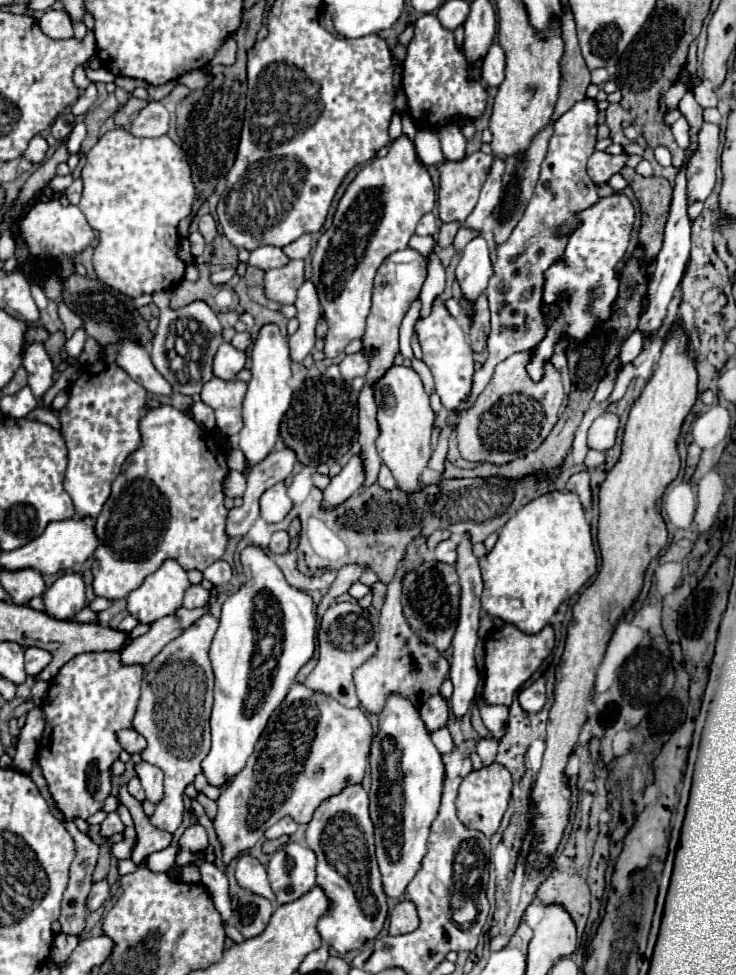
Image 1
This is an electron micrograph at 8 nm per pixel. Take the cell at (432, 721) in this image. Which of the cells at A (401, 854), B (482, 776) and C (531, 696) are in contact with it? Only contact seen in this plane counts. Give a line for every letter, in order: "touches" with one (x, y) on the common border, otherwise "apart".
A: touches (423, 722)
B: apart
C: apart

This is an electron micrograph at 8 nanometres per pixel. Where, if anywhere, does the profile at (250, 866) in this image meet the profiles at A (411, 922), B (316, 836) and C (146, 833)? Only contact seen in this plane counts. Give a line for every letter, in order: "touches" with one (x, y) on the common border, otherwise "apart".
A: apart
B: apart
C: apart

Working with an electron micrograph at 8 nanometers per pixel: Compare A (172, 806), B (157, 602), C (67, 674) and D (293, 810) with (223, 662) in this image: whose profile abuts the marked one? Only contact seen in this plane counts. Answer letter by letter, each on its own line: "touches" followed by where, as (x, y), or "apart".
A: touches (213, 695)
B: apart
C: apart
D: touches (259, 736)

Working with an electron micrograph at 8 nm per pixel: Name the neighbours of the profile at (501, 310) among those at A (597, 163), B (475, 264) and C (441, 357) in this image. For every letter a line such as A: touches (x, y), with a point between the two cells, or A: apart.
A: touches (587, 172)
B: touches (490, 276)
C: touches (468, 396)

